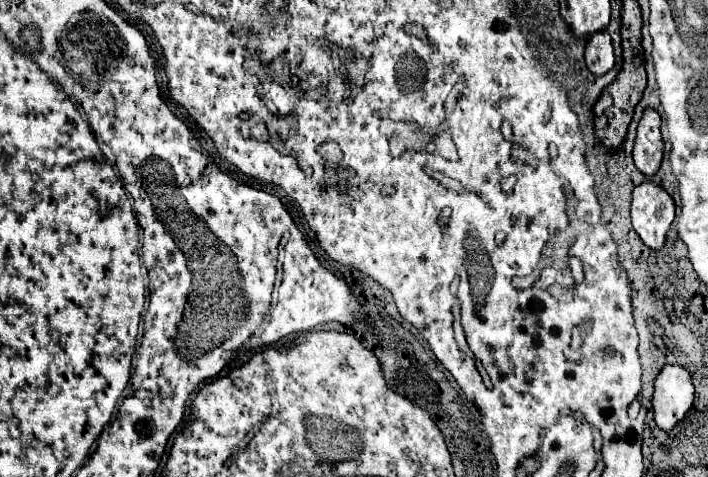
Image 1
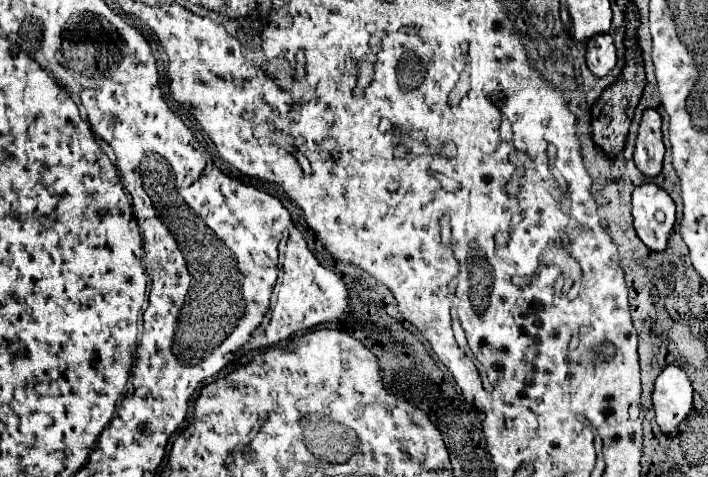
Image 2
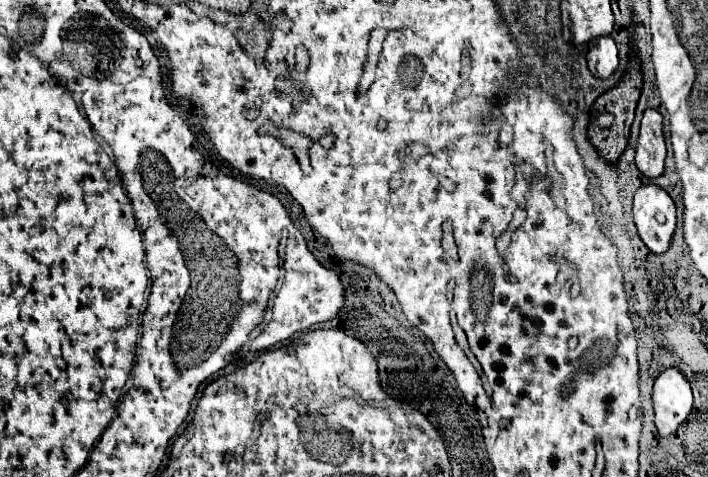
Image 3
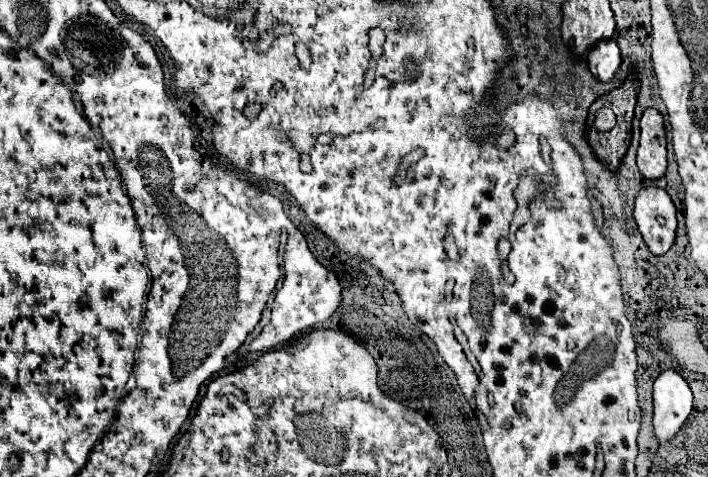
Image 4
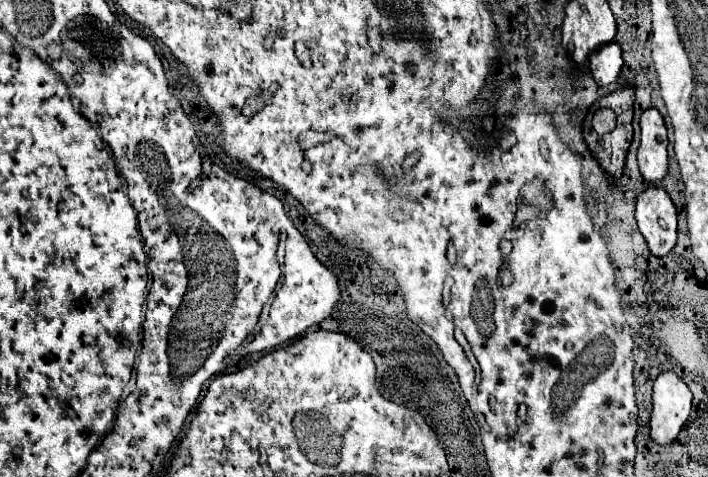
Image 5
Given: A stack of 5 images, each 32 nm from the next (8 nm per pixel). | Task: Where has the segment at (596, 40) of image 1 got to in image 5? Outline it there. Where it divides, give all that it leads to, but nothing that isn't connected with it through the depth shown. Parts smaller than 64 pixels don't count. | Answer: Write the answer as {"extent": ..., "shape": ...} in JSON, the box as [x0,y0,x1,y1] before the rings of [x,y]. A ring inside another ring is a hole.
{"extent":[588,44,622,84],"shape":[[[602,44],[590,58],[588,58],[588,68],[598,84],[610,84],[618,78],[620,68],[622,68],[622,50],[620,46],[614,44]]]}

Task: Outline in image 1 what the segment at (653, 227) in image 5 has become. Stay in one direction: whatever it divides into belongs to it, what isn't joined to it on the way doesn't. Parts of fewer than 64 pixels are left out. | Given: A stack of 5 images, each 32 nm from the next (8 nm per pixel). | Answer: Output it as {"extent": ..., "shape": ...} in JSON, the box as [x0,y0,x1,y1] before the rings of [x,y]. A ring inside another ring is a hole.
{"extent":[630,182,674,250],"shape":[[[642,182],[632,192],[630,216],[642,242],[652,250],[660,250],[664,246],[666,232],[674,222],[674,200],[662,186]]]}

